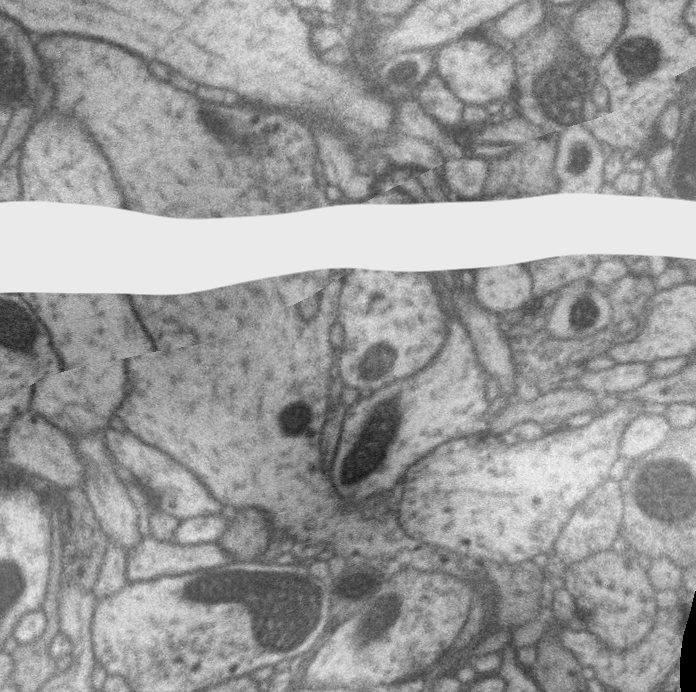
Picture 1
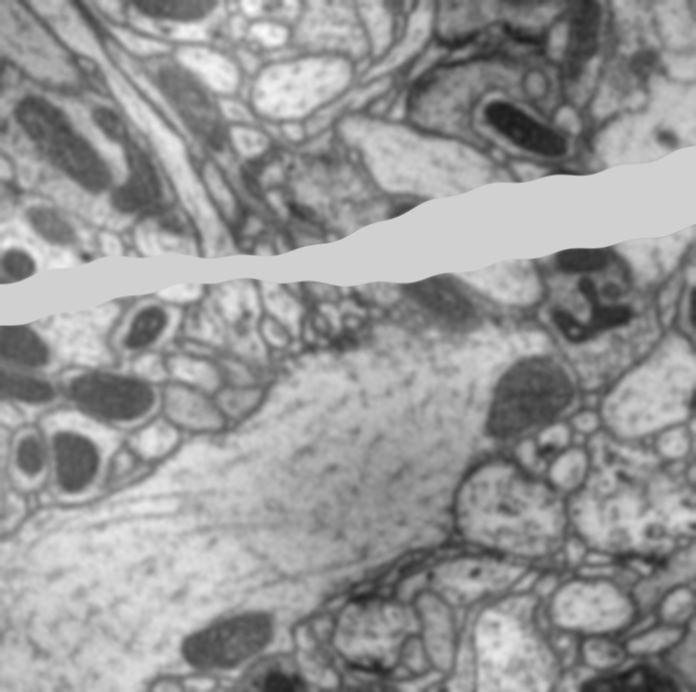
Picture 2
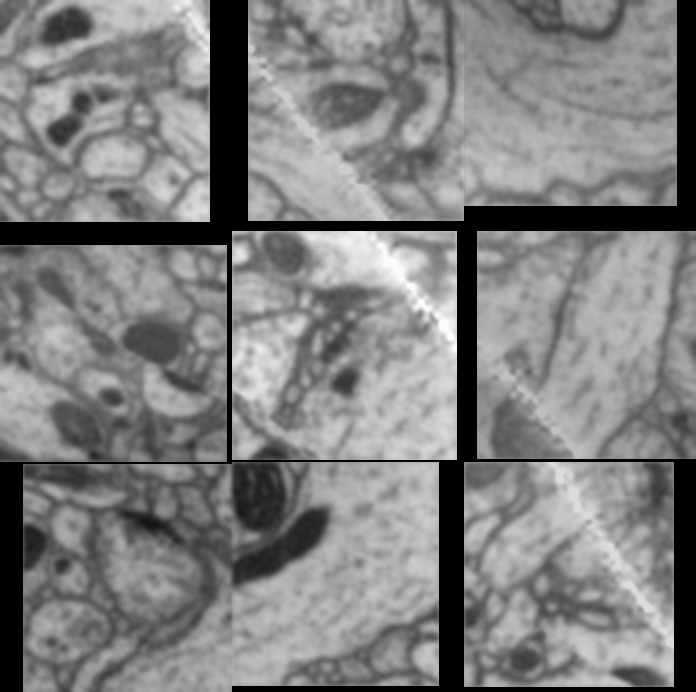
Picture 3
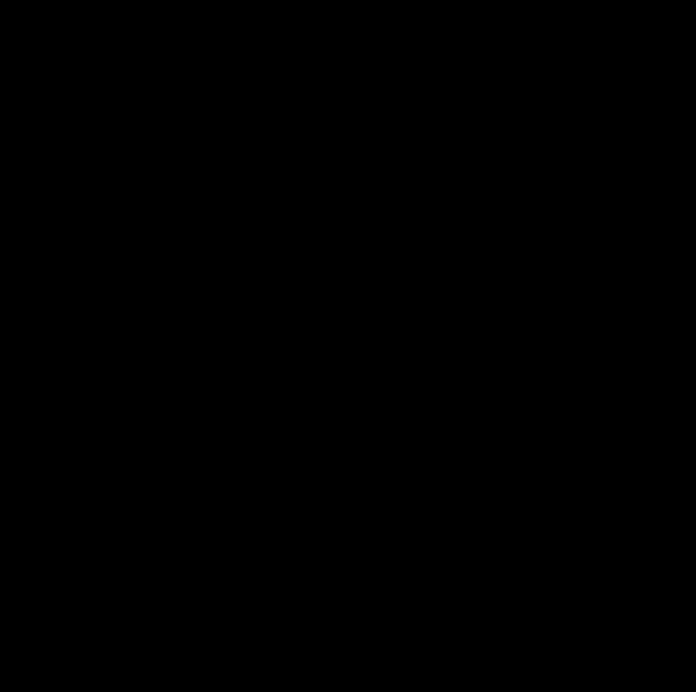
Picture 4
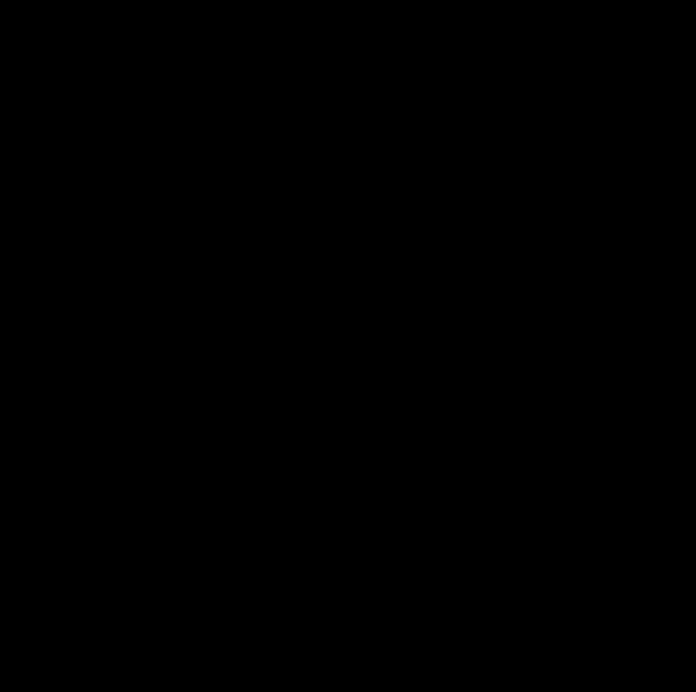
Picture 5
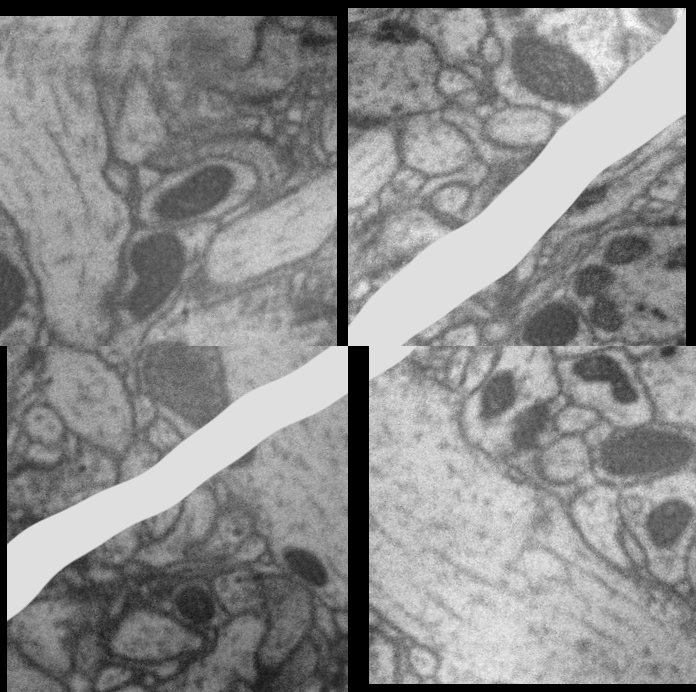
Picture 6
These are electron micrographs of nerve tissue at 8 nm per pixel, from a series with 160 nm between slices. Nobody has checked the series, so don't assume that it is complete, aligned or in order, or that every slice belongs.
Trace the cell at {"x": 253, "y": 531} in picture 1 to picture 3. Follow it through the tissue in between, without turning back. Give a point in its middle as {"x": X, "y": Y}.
{"x": 391, "y": 655}

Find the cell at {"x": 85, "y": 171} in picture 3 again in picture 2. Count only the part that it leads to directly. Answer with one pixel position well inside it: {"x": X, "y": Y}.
{"x": 215, "y": 70}

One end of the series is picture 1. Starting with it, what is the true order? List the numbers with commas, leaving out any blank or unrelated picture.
1, 3, 6, 2

